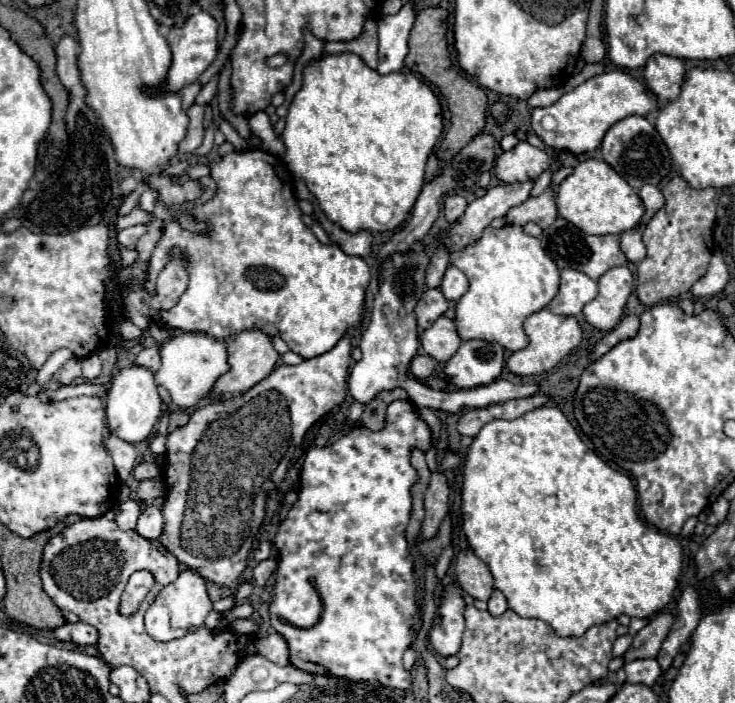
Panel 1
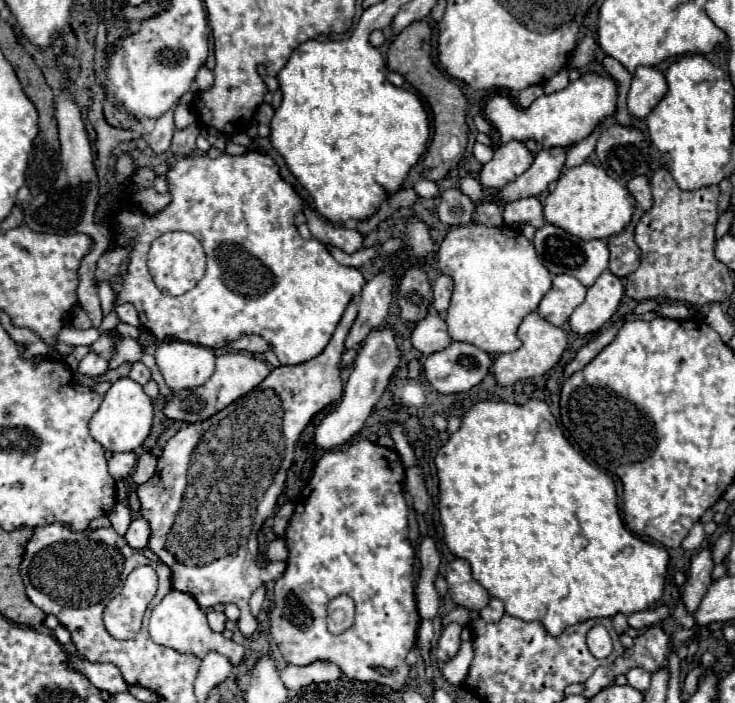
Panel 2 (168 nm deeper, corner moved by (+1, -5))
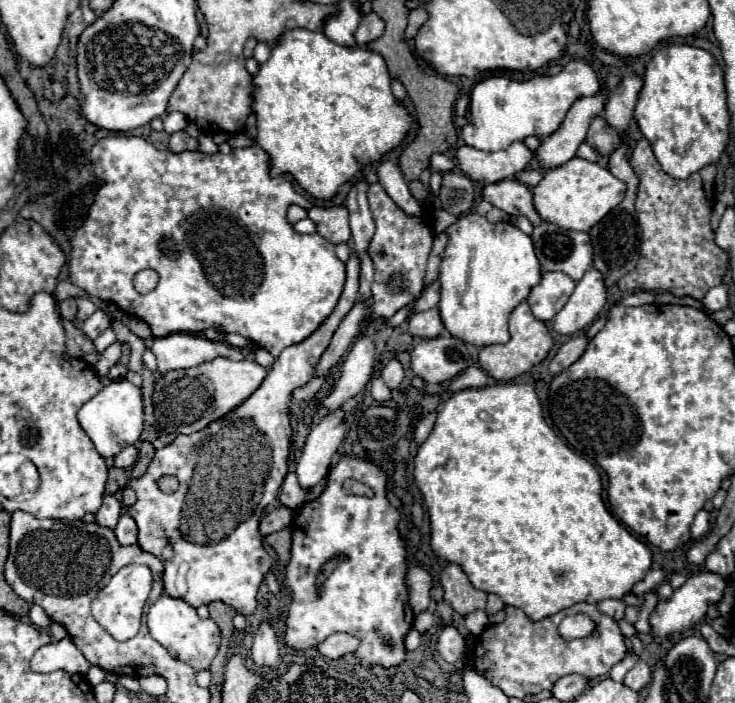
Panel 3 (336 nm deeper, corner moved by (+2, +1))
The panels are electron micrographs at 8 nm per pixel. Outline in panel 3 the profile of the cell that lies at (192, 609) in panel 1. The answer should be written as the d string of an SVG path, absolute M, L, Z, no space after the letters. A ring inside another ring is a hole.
M162 595L162 597L158 597L150 605L146 619L148 619L150 635L172 657L186 661L196 671L210 667L210 663L212 663L212 659L214 659L214 655L218 653L218 647L220 647L220 629L218 629L218 625L210 617L208 619L202 619L202 617L198 617L196 609L192 605L188 605L186 601L180 601L176 597Z

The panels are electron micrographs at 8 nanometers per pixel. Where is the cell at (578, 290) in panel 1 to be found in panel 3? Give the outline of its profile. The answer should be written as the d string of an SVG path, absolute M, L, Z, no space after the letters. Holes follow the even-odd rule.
M544 273L542 281L532 289L528 297L532 313L544 323L552 321L552 317L566 305L574 287L576 281L572 281L572 277L568 277L566 273Z

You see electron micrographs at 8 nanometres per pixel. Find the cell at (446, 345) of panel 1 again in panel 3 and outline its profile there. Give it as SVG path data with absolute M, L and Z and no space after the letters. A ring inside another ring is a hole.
M434 307L434 309L428 309L424 313L414 313L410 317L408 333L412 337L418 337L418 339L440 337L444 333L444 325L442 325L442 319L440 319L440 311Z

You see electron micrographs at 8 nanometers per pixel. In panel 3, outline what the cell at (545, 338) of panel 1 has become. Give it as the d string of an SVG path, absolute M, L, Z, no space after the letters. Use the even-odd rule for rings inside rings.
M524 301L510 315L510 341L504 343L504 345L484 347L478 355L478 363L490 377L494 377L496 381L506 381L508 383L508 381L520 377L522 373L530 371L538 363L542 363L548 357L552 347L554 347L554 341L552 341L552 335L550 335L546 323L536 319L530 311L530 305Z

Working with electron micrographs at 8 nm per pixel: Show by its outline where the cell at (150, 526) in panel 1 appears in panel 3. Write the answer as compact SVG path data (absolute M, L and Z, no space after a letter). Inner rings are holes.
M124 513L114 529L118 541L122 545L136 545L136 521L132 521L132 517L128 517L128 513Z

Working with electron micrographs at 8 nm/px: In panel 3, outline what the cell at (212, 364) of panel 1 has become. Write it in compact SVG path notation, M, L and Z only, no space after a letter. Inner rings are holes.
M172 333L168 337L154 339L152 353L158 359L158 371L162 375L168 371L202 365L204 361L212 361L212 357L246 359L246 355L242 355L228 343L214 343L190 333Z

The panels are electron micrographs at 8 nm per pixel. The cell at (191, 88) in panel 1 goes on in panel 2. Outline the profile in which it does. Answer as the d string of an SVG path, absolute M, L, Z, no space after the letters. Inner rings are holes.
M173 109L167 111L163 117L157 119L155 123L155 129L151 131L149 135L149 145L155 153L165 153L171 145L171 139L173 139L173 133L175 133L175 125L173 125Z

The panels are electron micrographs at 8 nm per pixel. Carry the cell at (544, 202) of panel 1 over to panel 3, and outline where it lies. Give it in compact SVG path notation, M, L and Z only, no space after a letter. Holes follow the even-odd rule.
M504 179L498 183L486 185L484 199L490 201L494 207L506 211L508 215L526 215L532 225L542 223L532 201L532 191L516 179Z

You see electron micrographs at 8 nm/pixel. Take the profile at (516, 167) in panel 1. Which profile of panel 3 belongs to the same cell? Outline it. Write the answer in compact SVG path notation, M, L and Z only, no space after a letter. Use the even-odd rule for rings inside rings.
M516 141L508 149L486 153L468 145L456 149L456 159L460 169L472 179L480 183L496 183L502 179L512 179L526 169L534 153L522 143Z

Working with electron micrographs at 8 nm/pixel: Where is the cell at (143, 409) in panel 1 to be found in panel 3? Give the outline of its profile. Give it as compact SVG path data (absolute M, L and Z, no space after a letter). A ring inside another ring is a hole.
M128 379L108 383L98 395L82 405L82 409L78 411L78 421L80 427L94 441L98 453L102 457L114 457L116 453L120 453L120 449L134 445L144 429L144 403L140 387L132 385Z

